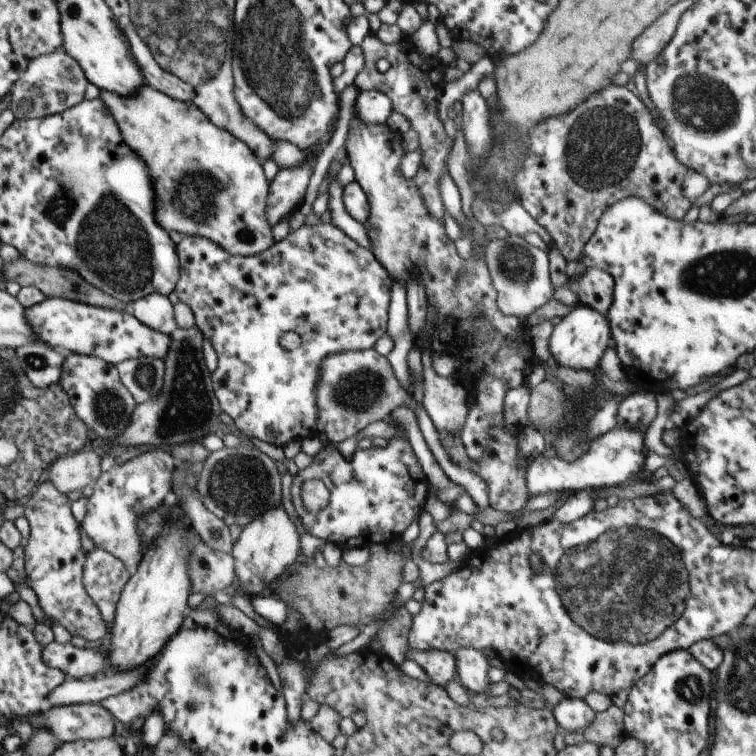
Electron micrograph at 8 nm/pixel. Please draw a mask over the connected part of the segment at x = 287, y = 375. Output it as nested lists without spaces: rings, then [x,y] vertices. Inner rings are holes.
[[[319,223],[315,226],[306,226],[291,230],[286,240],[275,242],[272,248],[268,248],[260,254],[254,256],[232,256],[228,254],[222,246],[210,242],[208,238],[200,236],[185,236],[176,246],[179,256],[180,280],[176,284],[174,292],[179,300],[188,304],[194,312],[196,326],[202,331],[203,337],[212,342],[216,356],[218,356],[217,368],[212,371],[212,386],[214,394],[220,404],[220,410],[226,412],[240,431],[240,437],[243,442],[247,443],[252,438],[257,438],[264,442],[270,442],[274,446],[285,448],[294,440],[305,439],[316,433],[316,380],[320,376],[320,364],[326,356],[338,354],[338,352],[348,352],[348,350],[364,350],[374,347],[378,338],[388,332],[388,309],[390,308],[390,290],[392,290],[392,279],[386,272],[386,269],[378,262],[374,253],[363,246],[360,246],[352,238],[348,238],[344,232],[336,228],[332,223]],[[293,330],[300,336],[302,344],[297,350],[286,350],[280,344],[280,337],[284,332]]]

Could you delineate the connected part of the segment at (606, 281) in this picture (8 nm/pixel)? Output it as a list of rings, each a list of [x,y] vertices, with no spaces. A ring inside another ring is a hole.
[[[587,267],[584,272],[578,272],[569,278],[568,286],[577,296],[578,302],[582,306],[588,306],[600,314],[608,314],[610,305],[612,304],[612,297],[614,292],[614,278],[610,276],[609,272],[596,267]]]

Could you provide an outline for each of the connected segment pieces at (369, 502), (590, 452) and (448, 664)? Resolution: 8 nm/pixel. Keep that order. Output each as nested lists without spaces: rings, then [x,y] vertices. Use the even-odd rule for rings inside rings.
[[[395,424],[395,426],[398,430],[398,436],[388,439],[386,447],[371,447],[368,449],[357,447],[354,454],[346,458],[336,450],[336,444],[327,444],[319,454],[313,457],[312,464],[300,469],[293,476],[291,500],[305,529],[312,536],[320,538],[324,542],[333,542],[343,550],[356,547],[366,548],[370,545],[387,546],[391,542],[400,539],[401,535],[404,534],[404,530],[418,517],[418,513],[423,510],[426,501],[426,478],[422,467],[418,466],[410,441],[407,436],[404,436],[404,434],[407,434],[406,430],[400,424]],[[308,479],[320,479],[330,490],[330,502],[318,514],[308,512],[303,505],[302,485]]]
[[[616,426],[605,434],[599,435],[590,442],[590,448],[574,462],[566,462],[560,458],[549,458],[543,455],[536,457],[526,470],[526,487],[528,494],[538,496],[548,492],[563,491],[584,491],[586,488],[609,487],[617,488],[619,485],[626,485],[636,474],[645,468],[644,435],[642,430],[634,428],[620,428]]]
[[[412,650],[409,660],[419,664],[420,670],[428,675],[432,683],[444,687],[456,676],[456,657],[444,650]]]

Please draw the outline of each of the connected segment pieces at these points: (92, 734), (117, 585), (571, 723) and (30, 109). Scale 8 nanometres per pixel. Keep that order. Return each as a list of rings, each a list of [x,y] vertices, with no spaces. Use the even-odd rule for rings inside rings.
[[[100,702],[62,705],[25,718],[32,730],[49,730],[61,744],[80,738],[100,740],[114,734],[114,718]]]
[[[95,547],[88,552],[84,586],[109,623],[114,620],[117,602],[130,577],[124,563],[106,549]]]
[[[566,697],[551,710],[563,733],[582,732],[595,718],[595,712],[584,699]]]
[[[62,47],[29,62],[24,74],[14,83],[8,104],[16,119],[42,119],[75,107],[84,98],[87,75],[79,61],[68,56]]]

